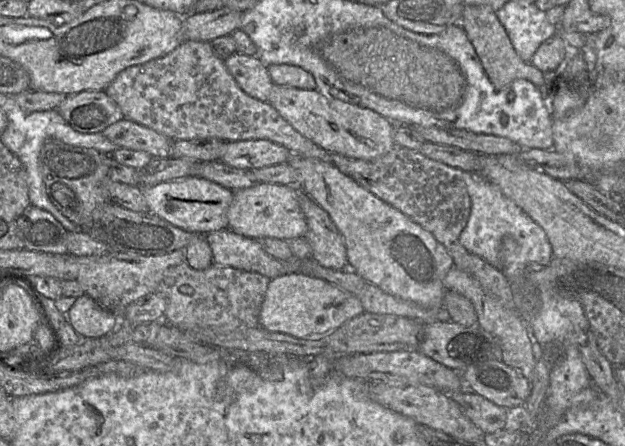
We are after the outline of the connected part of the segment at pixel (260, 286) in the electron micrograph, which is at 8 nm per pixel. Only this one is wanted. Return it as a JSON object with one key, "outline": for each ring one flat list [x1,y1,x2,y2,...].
{"outline":[[183,262,168,268,155,292,162,294,167,302,163,319,182,331,210,328,215,331,234,331,259,326,259,314,264,295,271,279,257,272,248,272,229,266,213,264,205,270,197,270]]}

